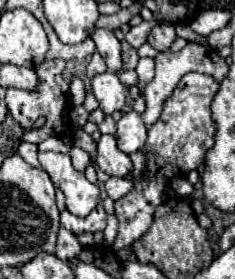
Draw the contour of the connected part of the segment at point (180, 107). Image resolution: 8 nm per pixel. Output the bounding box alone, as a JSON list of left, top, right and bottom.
[113,73,219,251]

